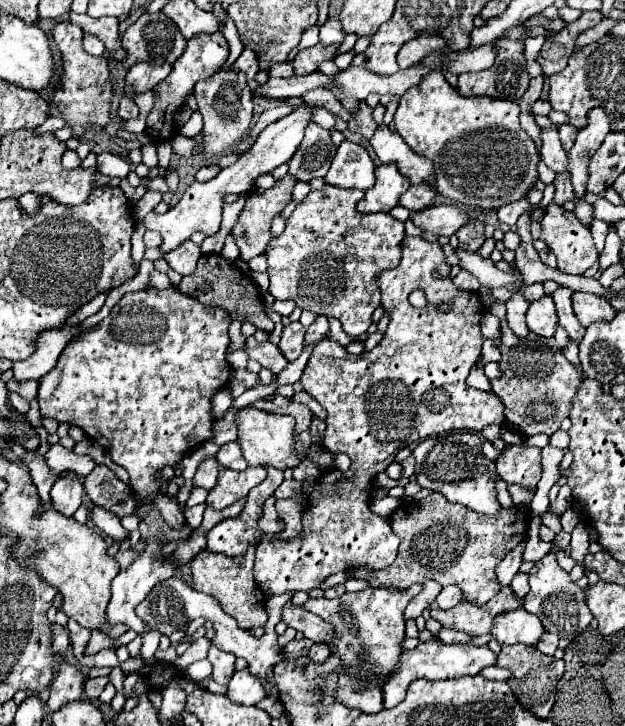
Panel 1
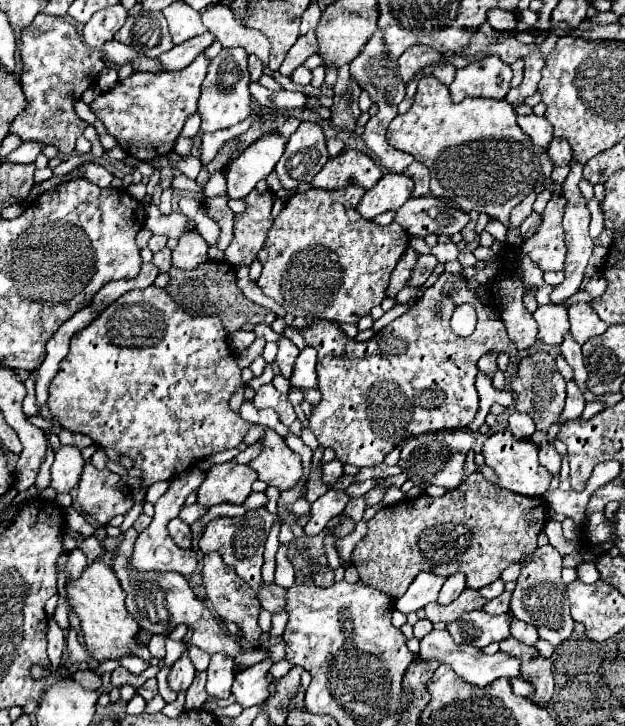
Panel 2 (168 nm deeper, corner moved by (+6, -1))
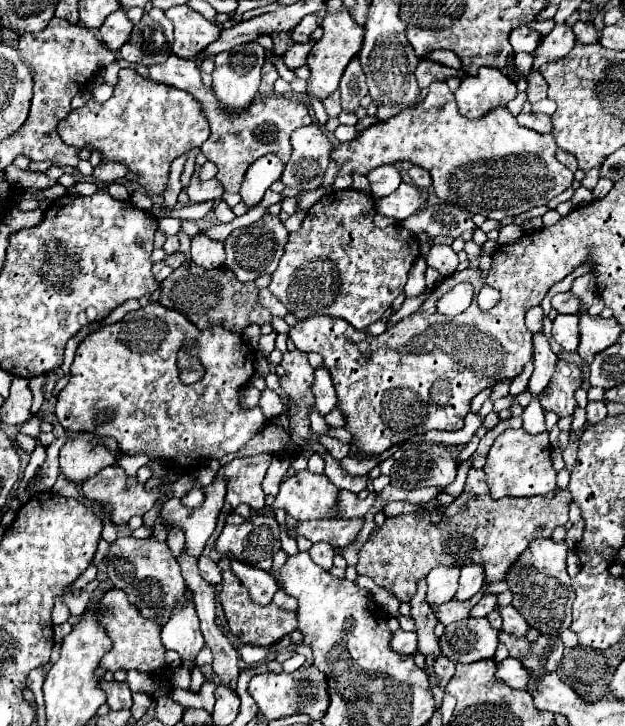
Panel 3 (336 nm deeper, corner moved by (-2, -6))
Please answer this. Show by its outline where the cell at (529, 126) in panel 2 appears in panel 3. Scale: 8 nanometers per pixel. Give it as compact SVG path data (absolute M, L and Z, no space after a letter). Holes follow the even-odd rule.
M519 114L517 122L529 130L535 130L539 134L553 134L553 120L547 114Z

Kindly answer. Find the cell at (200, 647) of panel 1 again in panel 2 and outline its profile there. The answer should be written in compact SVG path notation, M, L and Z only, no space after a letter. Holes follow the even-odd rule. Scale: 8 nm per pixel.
M191 645L191 647L189 647L189 657L191 657L191 661L193 661L193 665L195 665L197 671L205 671L205 669L207 669L207 665L209 665L209 655L207 655L205 651L201 651L199 647Z

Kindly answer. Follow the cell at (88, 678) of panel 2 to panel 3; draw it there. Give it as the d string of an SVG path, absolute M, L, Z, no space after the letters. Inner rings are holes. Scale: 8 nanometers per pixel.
M99 682L101 690L107 694L107 704L111 706L111 710L129 710L131 708L131 690L127 686L127 682Z

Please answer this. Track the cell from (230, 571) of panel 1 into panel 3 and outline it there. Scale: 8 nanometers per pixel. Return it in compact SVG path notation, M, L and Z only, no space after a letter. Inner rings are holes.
M227 556L219 560L219 568L221 568L221 574L223 574L219 600L223 604L229 628L239 638L241 644L251 644L251 646L263 646L263 648L267 648L267 646L275 644L285 634L289 634L291 630L297 628L297 618L295 618L297 614L295 612L287 612L287 610L283 610L283 608L275 606L275 604L259 606L259 604L253 604L253 600L249 600L249 592L241 584L241 580L237 580L237 576L231 572L231 560Z

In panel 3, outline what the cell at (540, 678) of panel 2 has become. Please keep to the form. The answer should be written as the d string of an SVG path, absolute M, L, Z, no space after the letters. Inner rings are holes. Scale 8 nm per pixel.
M501 632L499 640L507 646L509 656L515 656L515 658L521 658L521 656L529 654L529 650L531 650L531 644L525 638L517 638L517 636L509 636L509 634Z

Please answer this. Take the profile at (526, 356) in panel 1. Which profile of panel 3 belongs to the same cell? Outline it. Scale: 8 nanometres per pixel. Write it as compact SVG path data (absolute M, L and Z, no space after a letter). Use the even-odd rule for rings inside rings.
M559 360L555 366L555 372L547 384L547 388L541 394L541 406L545 412L555 412L561 416L571 416L575 402L575 390L583 382L583 372L577 364L569 364L565 360Z

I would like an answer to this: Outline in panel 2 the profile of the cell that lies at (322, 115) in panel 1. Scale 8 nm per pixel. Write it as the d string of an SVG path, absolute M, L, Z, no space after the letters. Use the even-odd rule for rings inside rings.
M253 113L249 119L237 123L237 125L233 125L233 127L229 127L229 129L225 129L225 131L205 133L205 135L203 135L203 149L201 149L201 163L207 165L209 161L213 161L213 157L215 157L217 151L223 147L223 143L227 143L229 139L235 139L237 135L245 133L255 119L259 119L259 117Z

